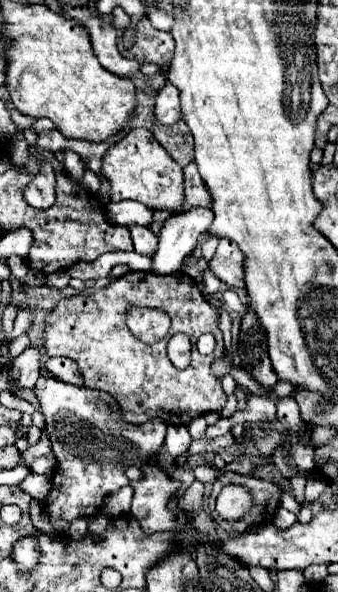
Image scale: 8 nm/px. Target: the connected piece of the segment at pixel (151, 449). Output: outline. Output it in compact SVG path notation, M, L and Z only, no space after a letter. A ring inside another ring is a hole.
M40 377L34 393L44 409L46 431L52 441L52 453L56 455L58 469L52 477L54 487L44 499L34 499L46 513L48 521L90 519L100 515L104 499L128 485L126 469L142 467L154 459L166 437L166 423L152 419L142 425L124 421L116 401L104 401L100 391L74 387L60 379Z

